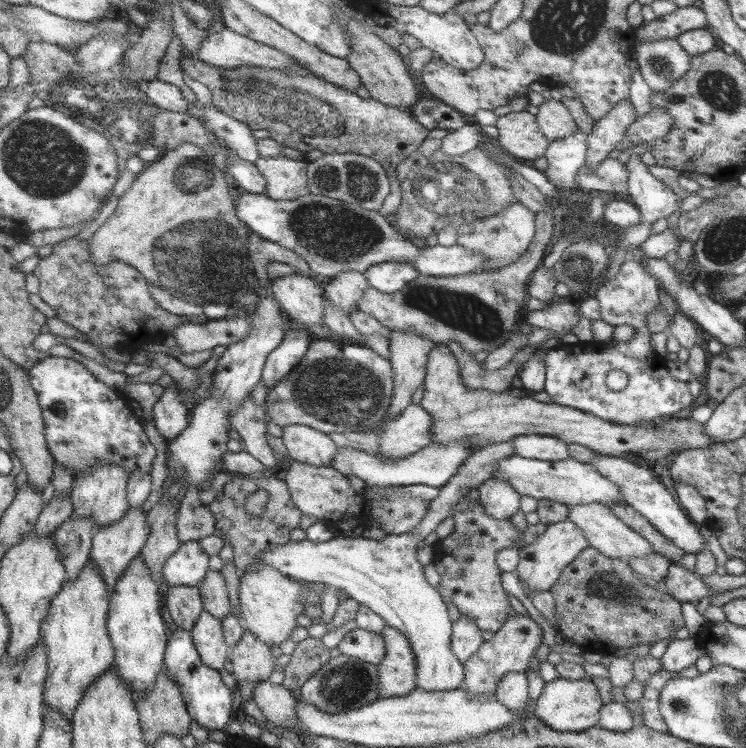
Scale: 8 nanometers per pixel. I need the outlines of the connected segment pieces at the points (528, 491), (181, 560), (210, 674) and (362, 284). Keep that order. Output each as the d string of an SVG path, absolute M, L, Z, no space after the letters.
M515 454L514 456L501 458L497 462L497 469L492 477L510 482L520 494L532 496L538 501L540 499L555 500L569 507L593 502L610 507L613 504L616 506L628 505L622 491L611 479L600 474L600 471L596 470L590 463L579 462L574 457L566 460L544 462L540 459L529 459Z
M199 541L181 543L180 548L163 566L163 580L166 587L191 586L203 584L208 574L210 555Z
M174 627L172 639L167 644L167 658L164 659L168 675L182 688L184 699L192 720L196 720L207 730L222 730L232 714L232 692L222 682L218 671L202 662L198 648L194 644L191 631Z
M355 270L338 273L330 283L324 286L328 301L342 312L358 311L358 302L370 288L370 281L362 272Z

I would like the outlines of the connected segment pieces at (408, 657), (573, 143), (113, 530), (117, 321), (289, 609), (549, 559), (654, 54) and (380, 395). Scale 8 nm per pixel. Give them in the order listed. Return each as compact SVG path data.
M387 627L381 632L387 644L387 656L380 664L380 697L392 698L411 694L416 687L416 658L407 647L405 637L394 628Z
M579 130L572 136L550 142L544 154L548 166L544 174L562 192L578 190L579 171L587 164L587 133Z
M142 505L137 507L130 506L125 516L119 521L111 522L111 525L96 529L92 562L103 573L104 582L107 583L109 592L114 593L115 586L122 578L122 574L128 570L132 560L142 552L150 534L151 525L147 521L147 512L142 509Z
M76 237L56 244L50 256L41 258L34 274L40 280L39 295L57 311L58 318L77 327L92 342L119 348L129 356L144 343L168 341L180 325L203 325L208 320L204 314L180 316L164 310L151 295L147 278L136 267L122 261L97 265L91 242Z
M263 566L254 572L240 573L241 616L247 622L247 631L253 632L269 648L280 645L290 639L292 630L298 626L298 616L304 612L303 592L307 583L296 584L279 570Z
M570 519L549 525L546 532L535 542L519 549L517 574L523 586L529 590L549 591L559 581L563 569L588 548L586 535Z
M676 39L640 41L636 54L639 72L653 93L668 90L691 67L692 57Z
M314 339L291 373L267 392L264 409L276 426L309 426L330 436L334 432L372 431L381 426L391 404L394 370L369 346L341 340Z

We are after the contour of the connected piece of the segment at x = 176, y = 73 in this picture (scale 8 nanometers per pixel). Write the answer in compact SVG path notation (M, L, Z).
M172 32L172 38L164 58L162 58L160 66L158 66L158 76L156 78L178 87L186 104L194 107L197 101L196 94L185 83L180 65L180 58L184 54L183 44L175 32Z

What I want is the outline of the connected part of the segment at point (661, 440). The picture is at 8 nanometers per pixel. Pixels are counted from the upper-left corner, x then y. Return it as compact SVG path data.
M440 345L429 354L427 362L427 378L423 398L419 404L432 415L432 428L430 428L430 438L432 444L448 444L448 442L462 442L470 447L473 452L492 444L512 441L520 436L528 435L548 435L558 438L561 442L566 443L569 447L575 444L586 446L590 451L596 452L603 456L628 456L638 454L638 458L646 460L664 460L670 454L677 454L685 449L706 448L714 443L710 437L704 434L703 424L691 419L670 419L664 424L655 426L654 424L623 425L620 423L610 422L607 419L597 417L596 415L585 413L581 410L573 409L569 406L562 406L556 403L544 403L536 401L533 397L516 396L511 392L495 392L490 390L476 389L464 385L462 381L459 361L455 354L447 345Z

